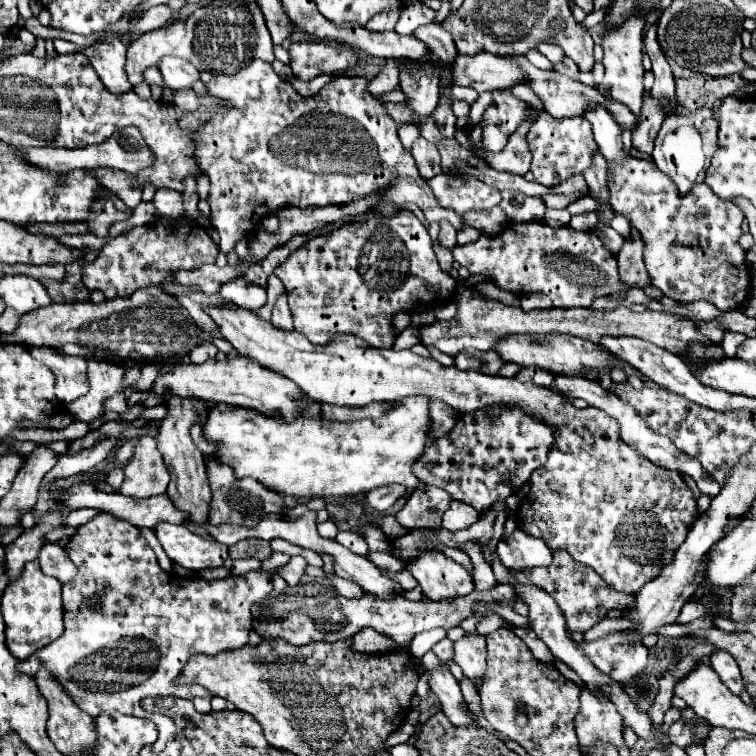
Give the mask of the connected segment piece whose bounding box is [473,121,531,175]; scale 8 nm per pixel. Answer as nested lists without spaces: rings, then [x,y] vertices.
[[[525,121],[521,127],[517,127],[515,133],[509,135],[509,141],[501,153],[487,153],[481,149],[481,145],[473,145],[473,153],[477,159],[489,163],[497,171],[511,171],[517,175],[525,175],[529,171],[531,153],[525,141],[525,133],[529,131],[529,121]]]

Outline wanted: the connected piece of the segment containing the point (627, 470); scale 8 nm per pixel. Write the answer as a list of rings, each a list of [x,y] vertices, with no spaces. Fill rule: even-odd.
[[[205,307],[205,311],[213,317],[213,321],[219,325],[221,335],[237,349],[237,353],[291,379],[311,401],[363,407],[375,401],[397,401],[413,395],[423,395],[429,399],[445,401],[459,413],[475,413],[489,407],[515,407],[537,417],[539,421],[545,421],[545,425],[553,429],[555,441],[553,449],[549,449],[547,463],[541,469],[535,469],[529,477],[529,493],[517,509],[519,529],[531,537],[543,539],[553,551],[567,551],[575,561],[599,573],[615,591],[633,595],[637,593],[637,589],[657,577],[657,573],[661,573],[661,569],[673,561],[673,555],[685,541],[691,523],[699,519],[697,499],[683,481],[681,473],[661,469],[647,457],[637,455],[637,451],[619,437],[619,425],[599,409],[593,409],[593,415],[585,421],[587,409],[575,409],[561,393],[553,391],[551,387],[521,383],[517,379],[505,379],[499,375],[483,375],[477,371],[461,371],[455,365],[443,367],[435,359],[423,359],[411,351],[377,349],[363,343],[349,345],[343,341],[313,345],[301,333],[281,331],[271,323],[259,319],[257,313],[241,307]]]

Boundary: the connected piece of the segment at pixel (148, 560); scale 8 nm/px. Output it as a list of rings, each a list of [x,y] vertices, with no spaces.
[[[99,513],[89,523],[77,527],[77,533],[69,539],[65,549],[69,559],[79,569],[75,579],[63,585],[65,633],[47,647],[37,649],[33,657],[19,661],[17,669],[35,677],[37,669],[47,667],[55,675],[55,681],[73,699],[73,703],[91,717],[115,709],[125,715],[153,719],[153,713],[141,707],[141,699],[165,695],[189,699],[193,701],[197,711],[209,713],[211,693],[197,683],[175,685],[177,677],[181,675],[187,659],[193,655],[203,653],[215,657],[223,651],[233,651],[247,645],[247,635],[253,625],[251,607],[269,597],[269,593],[273,591],[271,577],[275,575],[275,571],[263,573],[257,569],[245,575],[231,575],[217,581],[173,575],[159,567],[153,549],[147,545],[139,529],[135,525],[129,525],[127,521],[121,521],[119,517],[113,517],[111,513]]]

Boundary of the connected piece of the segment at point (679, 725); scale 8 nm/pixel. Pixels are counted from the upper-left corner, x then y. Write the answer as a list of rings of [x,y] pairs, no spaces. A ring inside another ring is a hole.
[[[677,721],[673,723],[669,729],[667,729],[671,741],[679,747],[687,747],[689,743],[703,743],[703,739],[707,737],[709,733],[709,727],[707,725],[701,725],[701,729],[697,729],[697,733],[689,733],[689,727],[685,727],[683,721]]]

